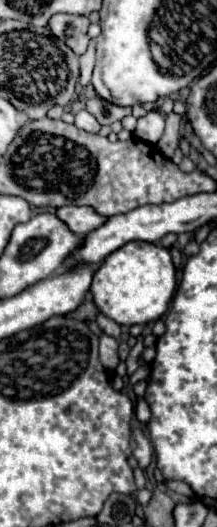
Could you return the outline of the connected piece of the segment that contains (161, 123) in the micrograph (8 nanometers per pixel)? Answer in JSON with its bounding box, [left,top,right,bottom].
[135,112,165,144]

